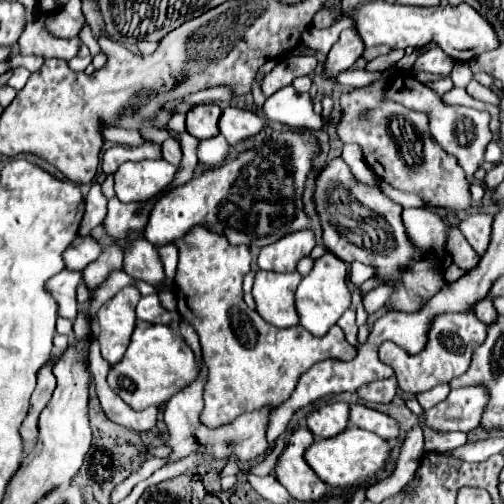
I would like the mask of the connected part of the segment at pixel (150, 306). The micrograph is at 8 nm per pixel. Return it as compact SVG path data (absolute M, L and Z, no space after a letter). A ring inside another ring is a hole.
M150 294L150 296L142 296L140 302L136 304L136 318L152 324L170 324L172 320L178 318L178 314L166 312L158 302L158 294Z

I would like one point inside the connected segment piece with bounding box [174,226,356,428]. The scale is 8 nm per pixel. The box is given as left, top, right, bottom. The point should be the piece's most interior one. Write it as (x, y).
(250, 363)

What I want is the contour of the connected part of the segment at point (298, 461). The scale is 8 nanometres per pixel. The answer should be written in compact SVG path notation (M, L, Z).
M298 428L284 448L276 464L276 480L290 492L292 498L300 502L316 502L326 496L328 486L312 472L304 460L306 448L314 442L314 436L308 428Z

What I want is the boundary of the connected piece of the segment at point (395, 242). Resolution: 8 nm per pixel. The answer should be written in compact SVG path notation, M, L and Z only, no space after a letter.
M342 158L328 160L326 170L316 180L314 200L324 230L324 246L328 246L328 250L332 250L340 260L360 260L364 264L372 264L378 268L378 274L384 276L404 272L404 280L388 282L396 286L396 294L392 294L392 298L388 300L392 310L416 312L416 308L422 308L422 304L426 304L426 300L430 300L430 296L434 296L438 288L446 284L444 276L438 270L438 260L434 258L434 254L422 254L408 242L400 218L402 206L384 196L382 190L356 182Z

